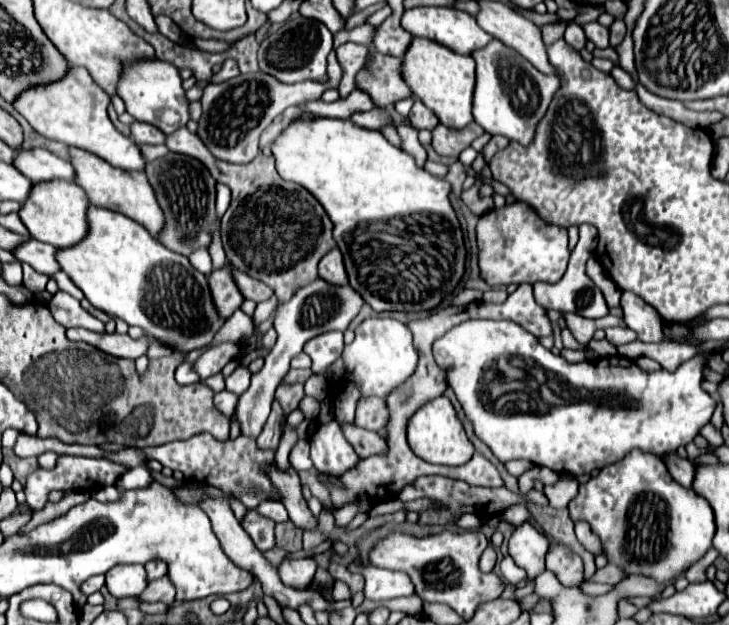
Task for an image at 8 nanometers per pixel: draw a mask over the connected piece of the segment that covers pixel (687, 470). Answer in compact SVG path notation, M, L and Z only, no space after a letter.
M667 452L663 456L663 462L675 482L679 482L685 488L691 488L691 482L695 476L695 466L687 458L679 458L677 452Z

